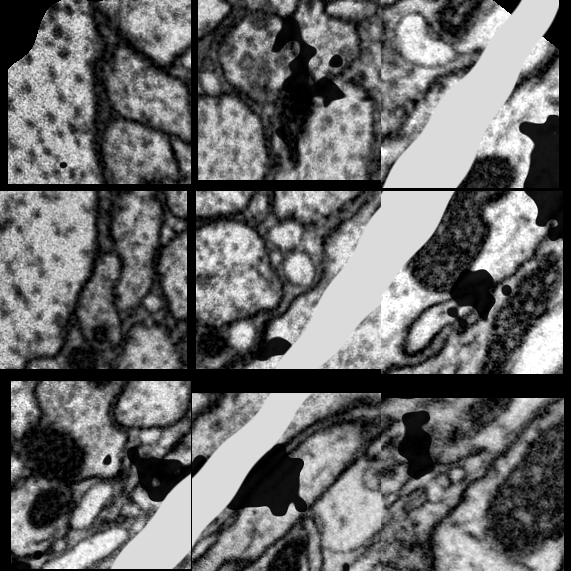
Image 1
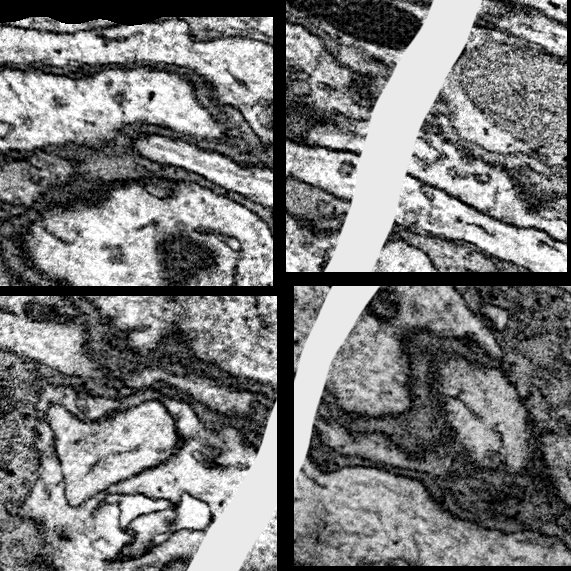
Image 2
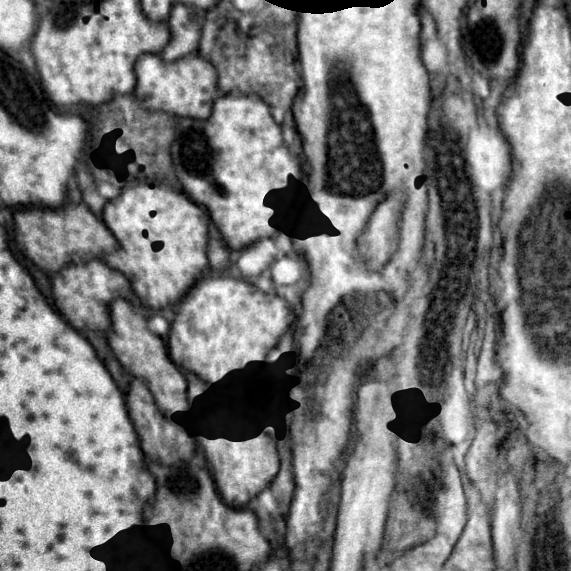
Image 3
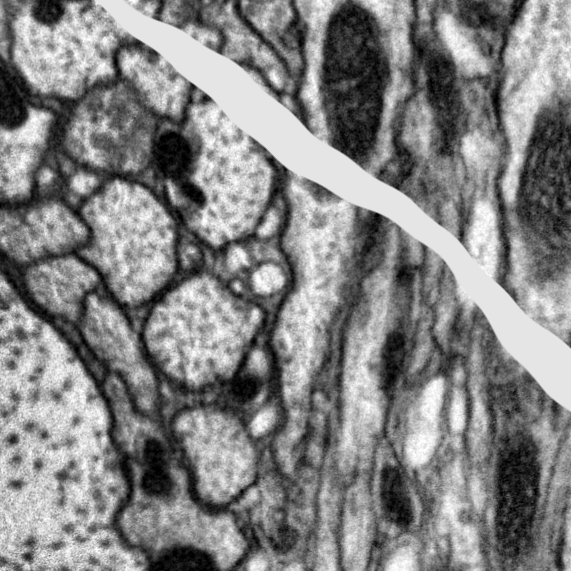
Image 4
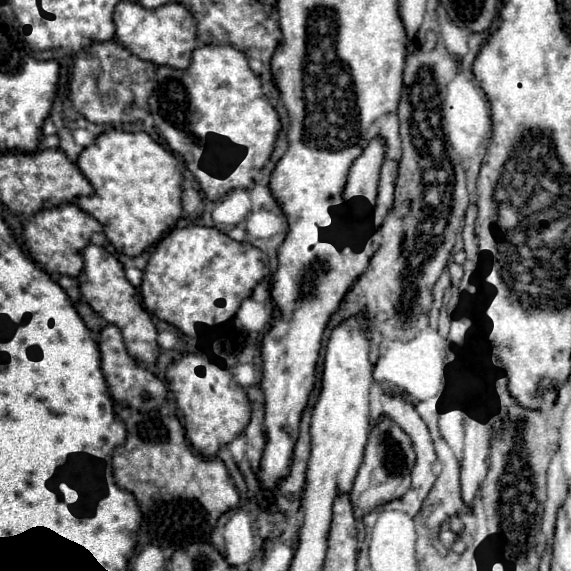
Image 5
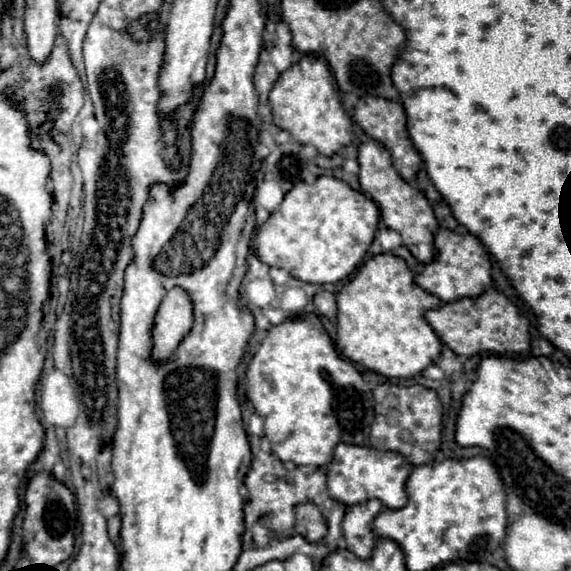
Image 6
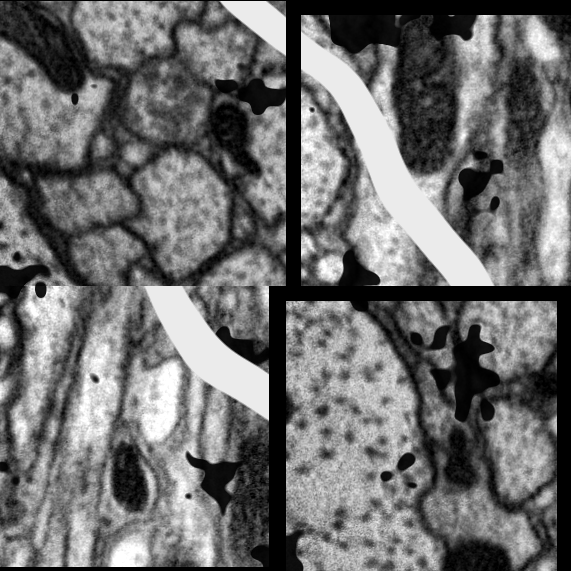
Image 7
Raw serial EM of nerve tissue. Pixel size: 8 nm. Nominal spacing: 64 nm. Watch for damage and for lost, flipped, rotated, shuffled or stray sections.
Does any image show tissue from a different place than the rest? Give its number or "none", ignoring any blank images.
2

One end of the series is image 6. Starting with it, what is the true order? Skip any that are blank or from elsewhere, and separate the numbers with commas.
6, 3, 5, 1, 7, 4

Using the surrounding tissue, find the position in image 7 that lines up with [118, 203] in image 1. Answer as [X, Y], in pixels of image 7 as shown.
[401, 321]

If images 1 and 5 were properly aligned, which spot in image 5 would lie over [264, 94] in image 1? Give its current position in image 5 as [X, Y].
[135, 108]

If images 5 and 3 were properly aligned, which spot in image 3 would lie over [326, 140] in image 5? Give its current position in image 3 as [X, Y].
[349, 186]

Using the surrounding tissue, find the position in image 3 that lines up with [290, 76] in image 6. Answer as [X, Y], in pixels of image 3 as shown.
[258, 488]

